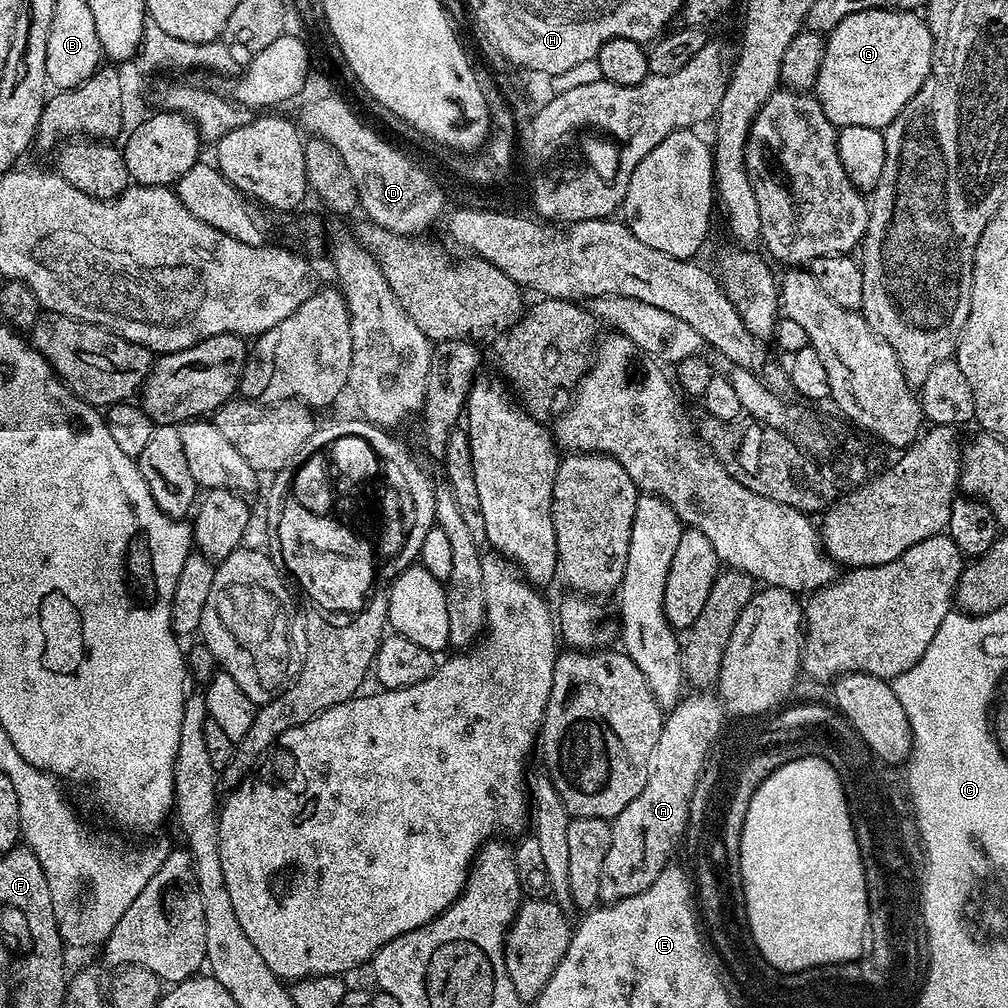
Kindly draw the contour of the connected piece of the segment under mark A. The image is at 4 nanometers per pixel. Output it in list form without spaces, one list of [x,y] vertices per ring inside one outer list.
[[[696,690],[691,694],[693,696],[685,695],[680,703],[665,715],[662,734],[658,734],[658,742],[654,742],[654,750],[650,754],[650,770],[646,786],[642,786],[642,794],[638,794],[638,798],[634,798],[634,802],[630,802],[630,806],[626,806],[626,810],[622,810],[622,814],[618,814],[611,821],[610,850],[606,850],[606,876],[610,883],[606,892],[607,895],[609,892],[612,900],[641,896],[659,878],[662,870],[669,867],[671,860],[668,859],[675,854],[680,839],[681,842],[685,839],[696,783],[703,772],[703,764],[710,760],[708,751],[711,750],[712,743],[719,738],[720,727],[726,719],[724,705],[711,691]]]

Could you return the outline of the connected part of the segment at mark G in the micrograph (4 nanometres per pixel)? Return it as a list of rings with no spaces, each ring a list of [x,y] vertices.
[[[867,8],[850,14],[827,33],[824,42],[824,60],[816,75],[814,95],[826,118],[837,129],[866,126],[885,129],[900,111],[918,94],[922,82],[932,69],[932,35],[925,17],[915,11],[901,12],[899,8]]]

